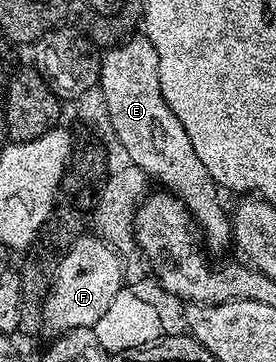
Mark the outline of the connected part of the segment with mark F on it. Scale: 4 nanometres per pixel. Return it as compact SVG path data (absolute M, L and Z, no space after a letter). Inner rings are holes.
M94 236L78 238L71 246L69 253L63 257L57 268L57 276L53 280L51 290L47 294L47 302L43 306L42 325L55 330L56 335L69 330L90 330L105 316L109 304L113 304L113 296L124 289L125 271L123 263L111 251L103 239Z

